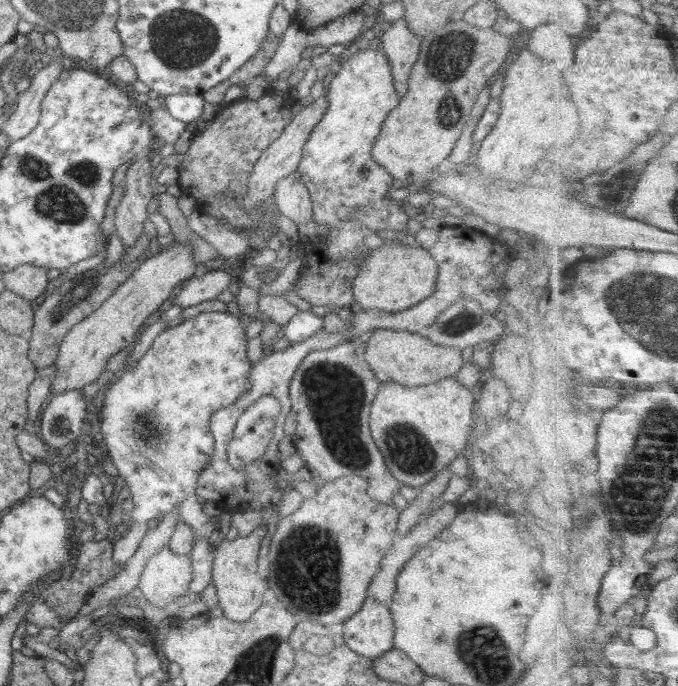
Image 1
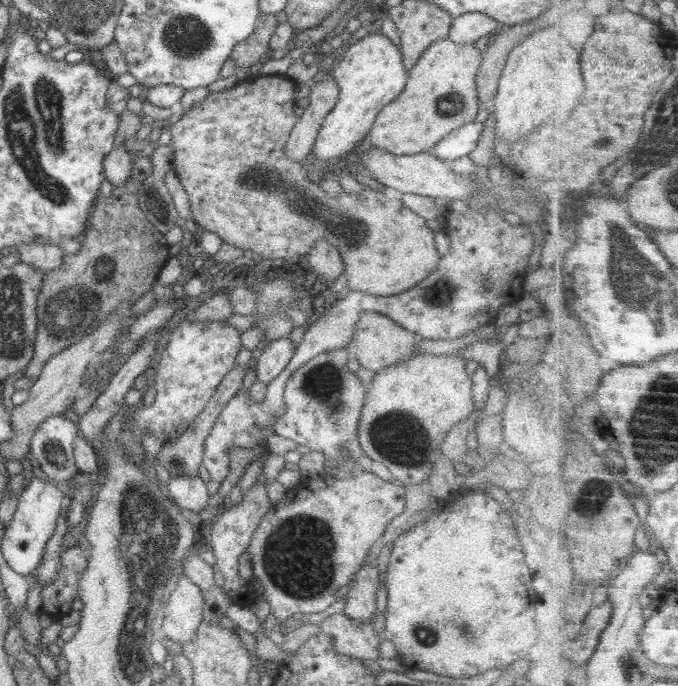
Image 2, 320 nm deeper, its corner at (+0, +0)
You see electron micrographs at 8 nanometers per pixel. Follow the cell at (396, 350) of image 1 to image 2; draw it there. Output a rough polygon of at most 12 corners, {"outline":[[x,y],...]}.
{"outline":[[362,312],[353,334],[363,369],[414,356],[419,337],[391,318]]}

